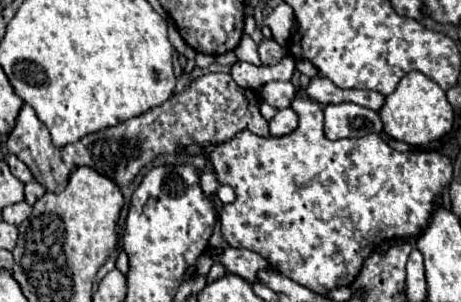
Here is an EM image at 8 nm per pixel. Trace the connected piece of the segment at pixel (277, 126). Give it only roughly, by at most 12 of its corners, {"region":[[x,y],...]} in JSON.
{"region":[[293,108],[279,110],[269,122],[271,136],[285,136],[297,128]]}

